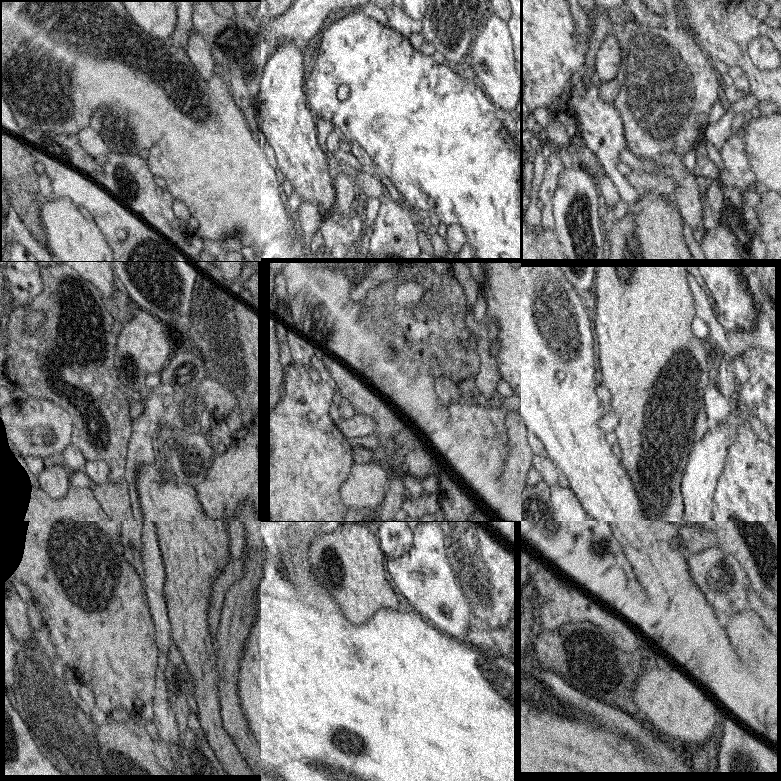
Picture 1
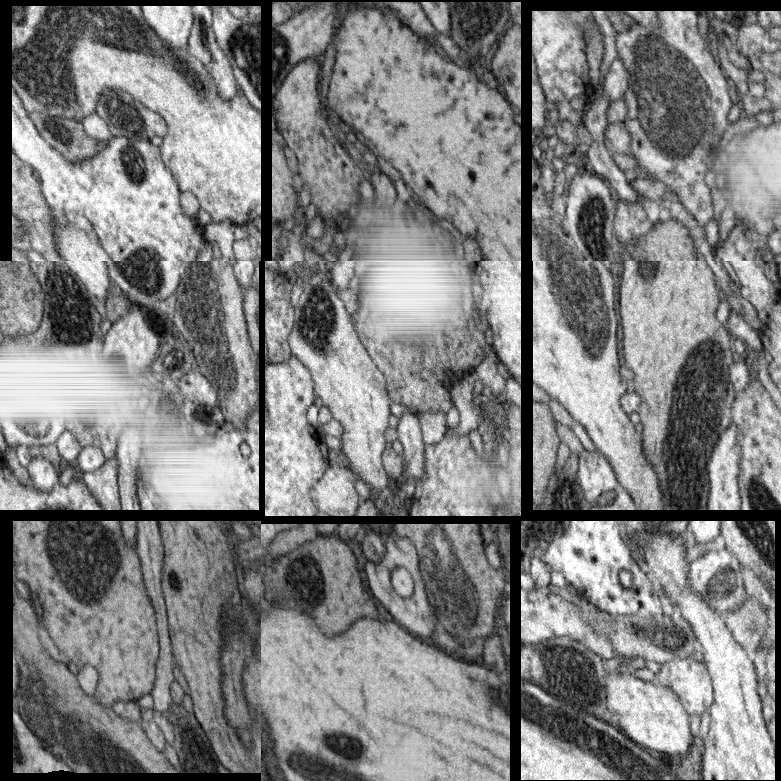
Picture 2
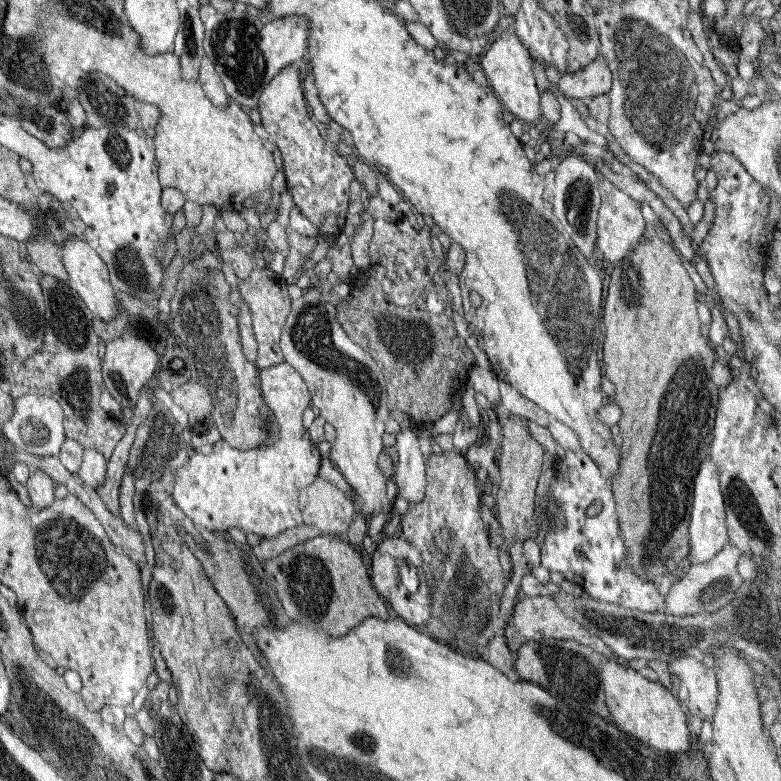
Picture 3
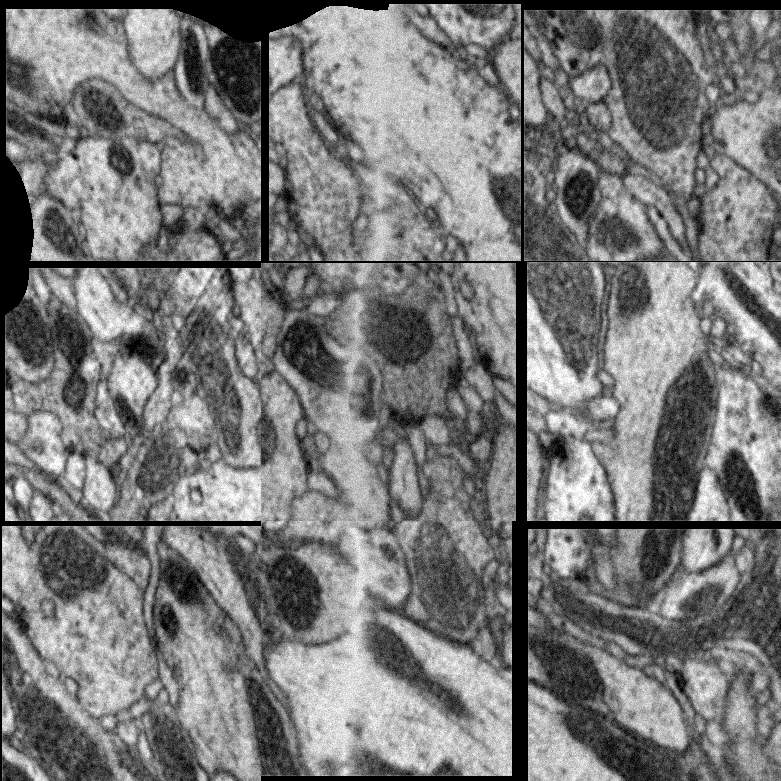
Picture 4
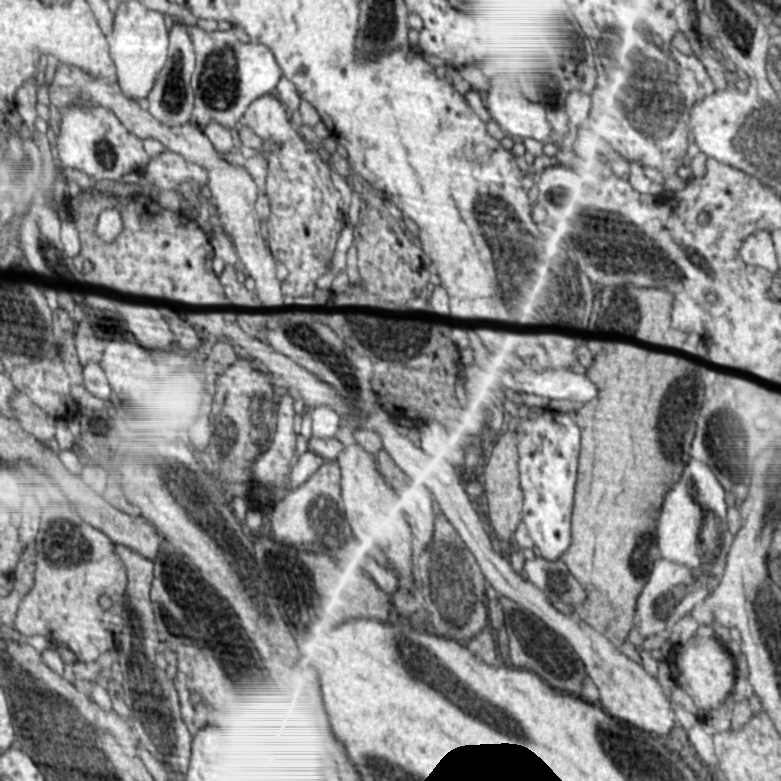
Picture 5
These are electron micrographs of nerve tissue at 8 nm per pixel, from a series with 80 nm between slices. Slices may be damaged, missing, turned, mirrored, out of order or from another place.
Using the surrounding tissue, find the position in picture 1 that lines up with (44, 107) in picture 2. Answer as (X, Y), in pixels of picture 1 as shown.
(31, 118)

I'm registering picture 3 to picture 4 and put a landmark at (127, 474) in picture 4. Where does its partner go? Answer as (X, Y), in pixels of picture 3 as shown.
(123, 459)

